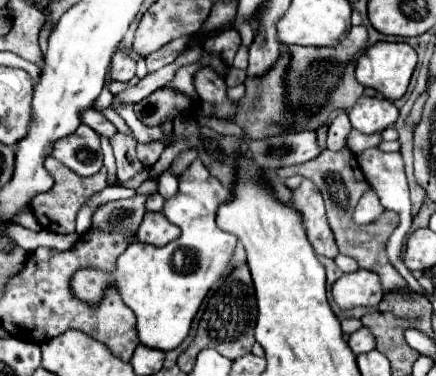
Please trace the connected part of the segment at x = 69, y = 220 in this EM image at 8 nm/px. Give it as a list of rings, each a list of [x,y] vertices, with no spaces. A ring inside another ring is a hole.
[[[48,156],[44,160],[44,168],[48,170],[48,174],[52,174],[54,178],[54,186],[52,190],[48,192],[42,192],[42,194],[36,194],[30,202],[30,208],[32,208],[32,214],[36,216],[38,224],[44,228],[44,230],[50,230],[50,232],[60,232],[60,234],[72,234],[76,232],[76,216],[78,216],[78,210],[98,192],[102,192],[108,184],[106,184],[106,168],[102,168],[98,174],[94,176],[78,176],[74,174],[72,170],[68,170],[64,164],[56,162],[52,156]]]

